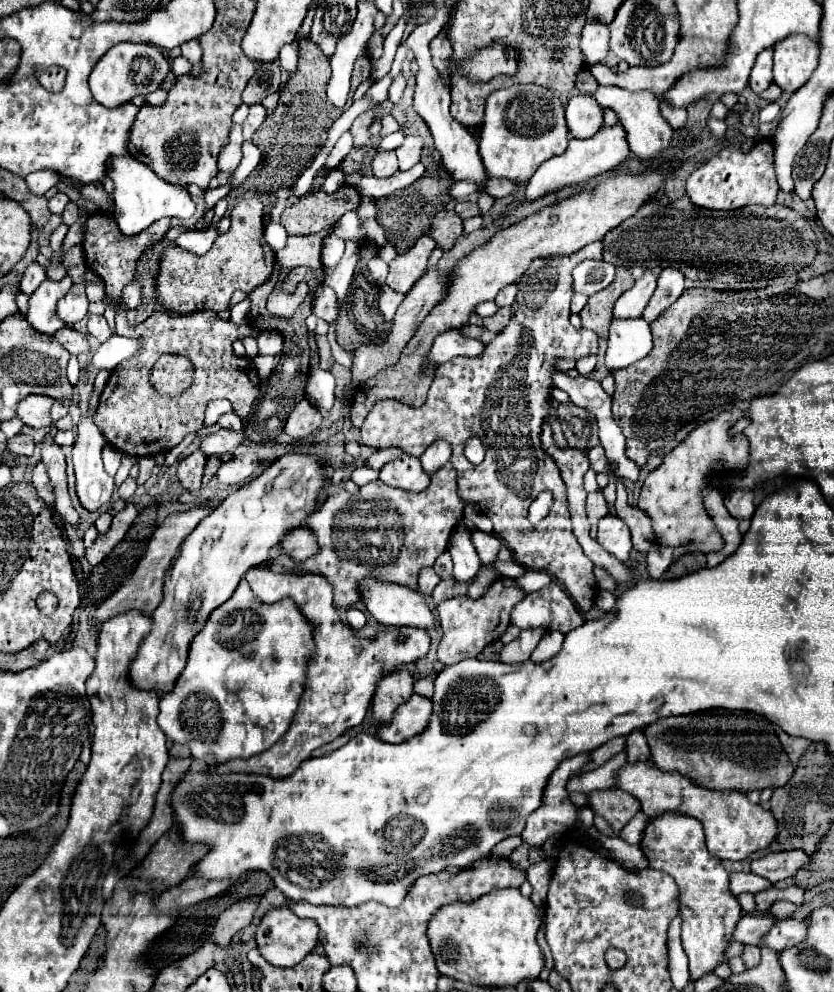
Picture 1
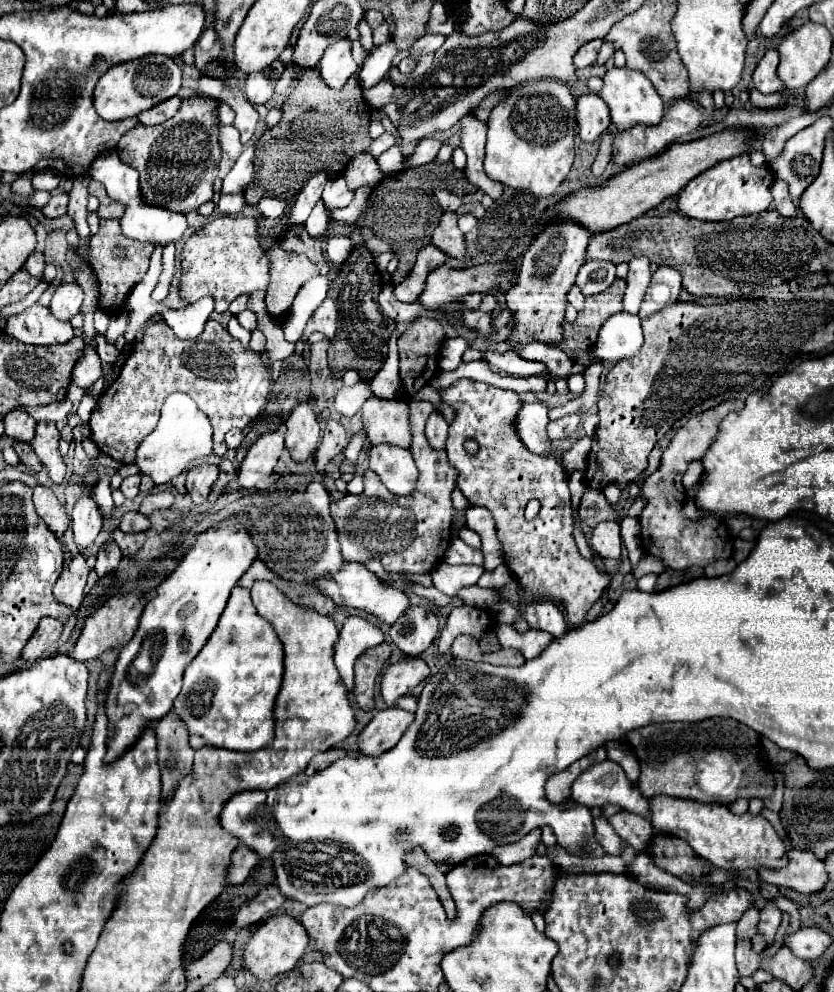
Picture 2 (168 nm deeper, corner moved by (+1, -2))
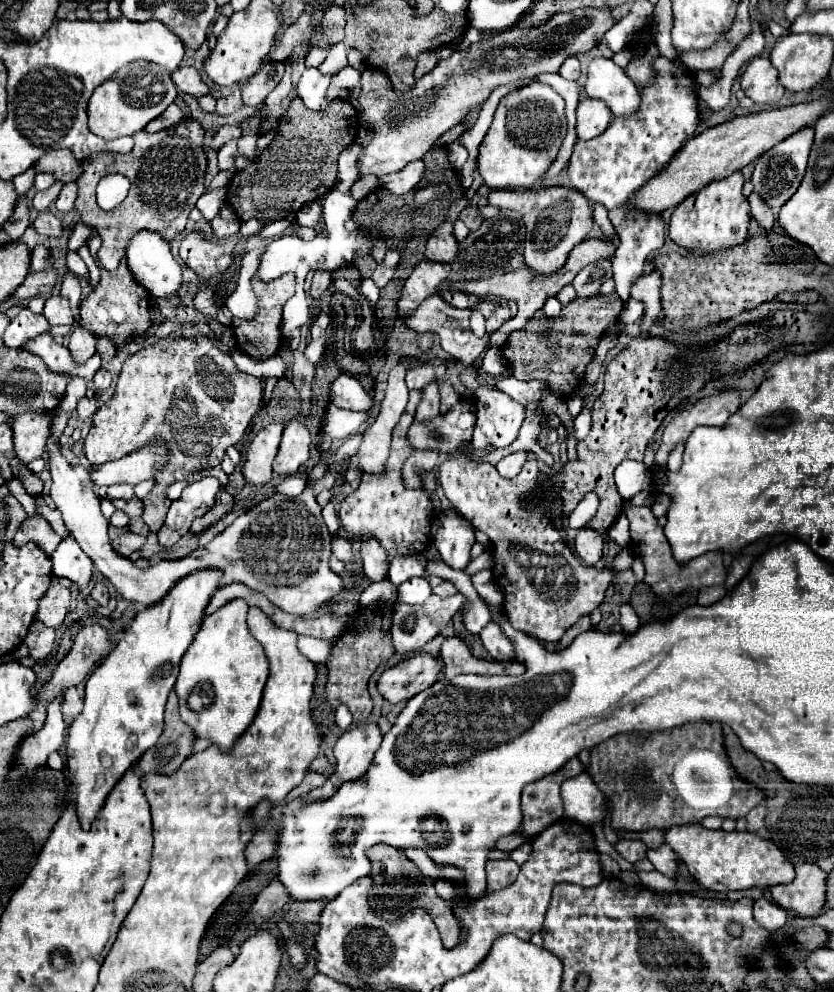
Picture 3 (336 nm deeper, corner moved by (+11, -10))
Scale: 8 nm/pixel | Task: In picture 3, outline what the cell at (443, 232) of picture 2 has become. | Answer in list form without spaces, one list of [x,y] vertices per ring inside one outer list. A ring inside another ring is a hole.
[[[444,221],[430,237],[426,243],[426,259],[430,261],[440,261],[440,263],[452,263],[458,251],[458,241],[452,233],[452,223]]]

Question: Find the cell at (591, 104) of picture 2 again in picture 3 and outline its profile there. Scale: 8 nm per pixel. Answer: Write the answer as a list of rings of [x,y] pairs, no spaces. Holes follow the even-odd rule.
[[[582,99],[576,109],[576,133],[578,139],[594,139],[606,131],[612,121],[612,113],[606,103],[598,99]]]

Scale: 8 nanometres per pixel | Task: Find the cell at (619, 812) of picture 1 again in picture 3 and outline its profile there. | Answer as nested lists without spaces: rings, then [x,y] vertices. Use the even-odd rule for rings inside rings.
[[[618,839],[616,841],[616,851],[630,863],[636,863],[638,859],[646,857],[646,845],[642,841],[634,841],[634,839]]]

